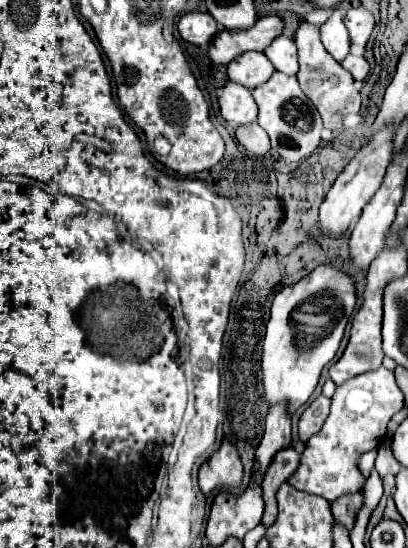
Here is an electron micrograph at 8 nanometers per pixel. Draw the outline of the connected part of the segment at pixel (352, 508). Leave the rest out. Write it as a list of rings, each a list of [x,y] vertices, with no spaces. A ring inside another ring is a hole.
[[[363,490],[355,492],[355,494],[345,494],[331,504],[331,512],[333,512],[335,522],[345,526],[347,532],[351,532],[351,528],[355,526],[355,518],[361,508],[363,508]]]

